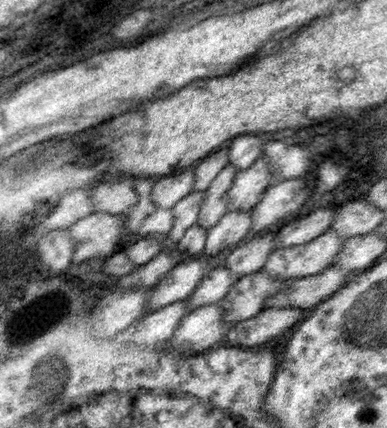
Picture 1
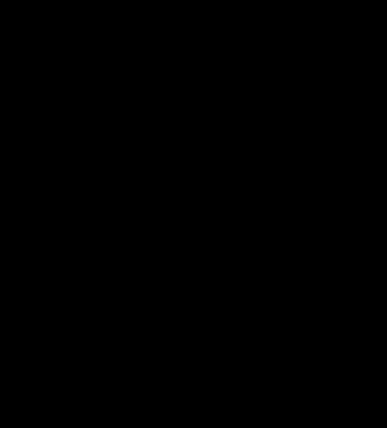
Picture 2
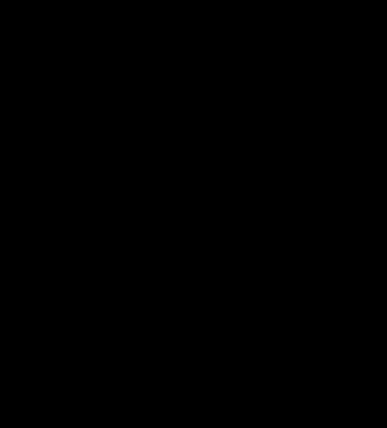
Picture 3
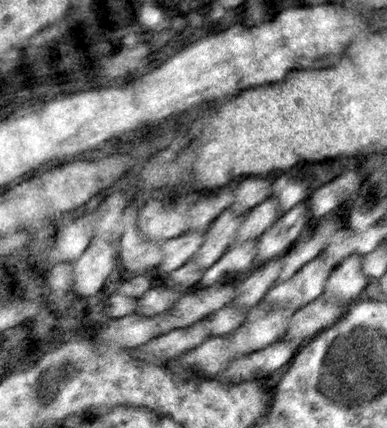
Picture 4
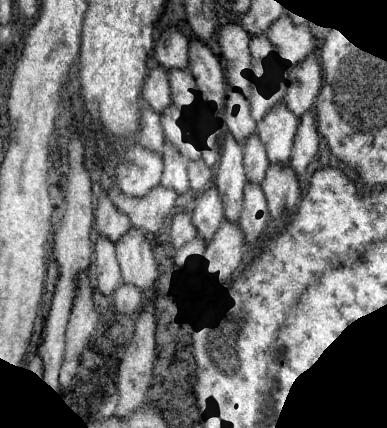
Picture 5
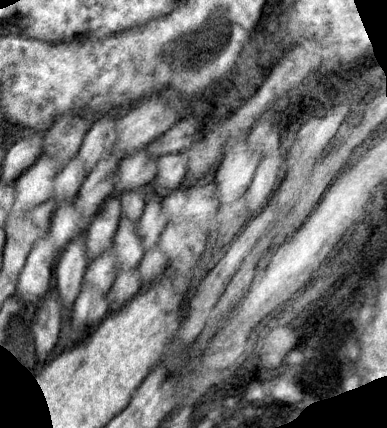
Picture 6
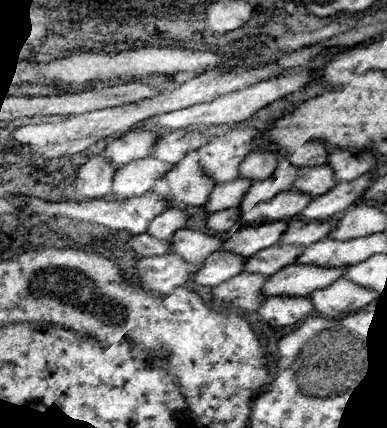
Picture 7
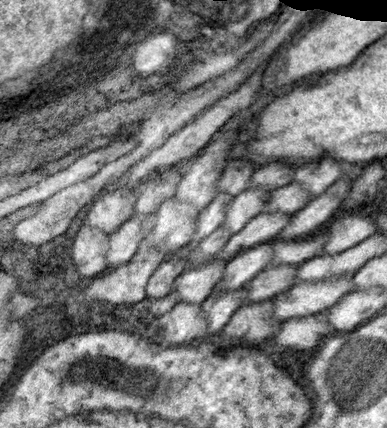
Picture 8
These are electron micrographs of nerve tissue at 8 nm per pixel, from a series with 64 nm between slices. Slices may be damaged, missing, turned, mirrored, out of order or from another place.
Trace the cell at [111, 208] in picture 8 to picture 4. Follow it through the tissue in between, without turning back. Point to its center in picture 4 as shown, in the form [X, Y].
[74, 241]

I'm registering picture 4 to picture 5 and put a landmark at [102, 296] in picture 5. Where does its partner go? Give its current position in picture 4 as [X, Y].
[55, 247]

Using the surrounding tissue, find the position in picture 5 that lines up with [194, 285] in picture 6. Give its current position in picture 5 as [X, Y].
[99, 133]

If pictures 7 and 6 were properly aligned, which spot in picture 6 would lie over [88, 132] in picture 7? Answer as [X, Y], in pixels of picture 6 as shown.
[295, 170]

